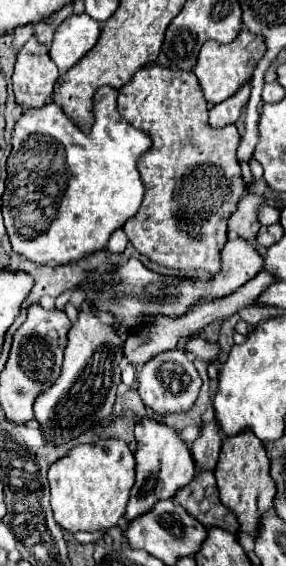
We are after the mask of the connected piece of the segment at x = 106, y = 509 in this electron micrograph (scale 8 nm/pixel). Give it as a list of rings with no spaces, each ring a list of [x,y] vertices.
[[[119,438],[79,444],[49,468],[51,508],[61,528],[69,532],[97,532],[117,526],[125,518],[135,484],[135,456]]]

